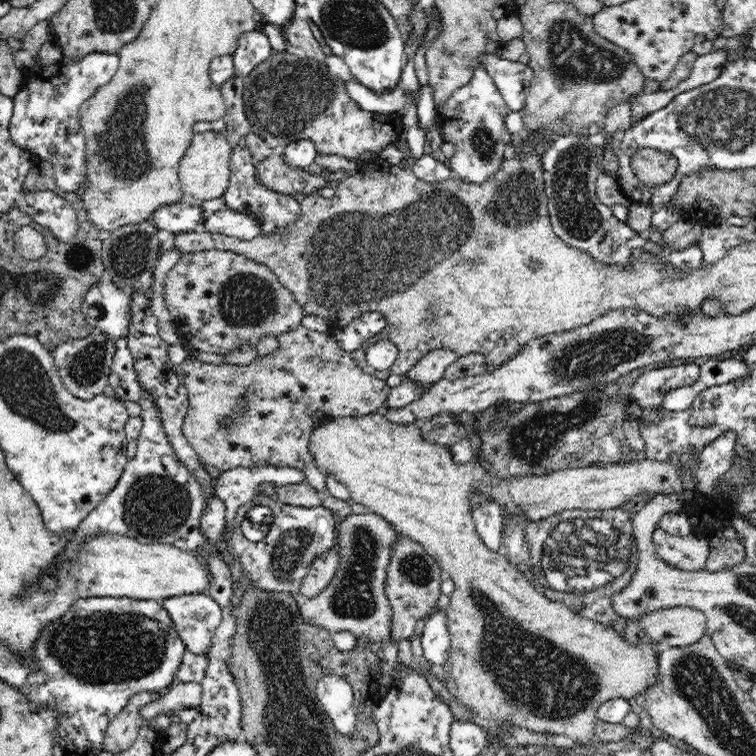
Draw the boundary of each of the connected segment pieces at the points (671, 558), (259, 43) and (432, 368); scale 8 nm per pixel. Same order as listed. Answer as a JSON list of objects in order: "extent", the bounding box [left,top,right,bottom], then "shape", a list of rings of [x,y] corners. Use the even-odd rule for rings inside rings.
[{"extent":[652,527,708,572],"shape":[[[664,527],[654,528],[652,541],[657,554],[671,567],[688,572],[704,570],[708,560],[708,541],[690,532],[686,536],[671,535]]]},{"extent":[233,29,273,79],"shape":[[[256,29],[242,33],[238,37],[236,50],[233,52],[235,76],[246,79],[256,66],[271,57],[273,51],[268,42],[268,37]]]},{"extent":[386,350,459,388],"shape":[[[434,350],[428,355],[424,355],[412,368],[406,372],[406,376],[390,375],[386,378],[387,385],[394,388],[401,383],[402,379],[410,379],[420,387],[432,386],[435,382],[443,378],[445,368],[452,362],[456,362],[459,356],[452,350]]]}]

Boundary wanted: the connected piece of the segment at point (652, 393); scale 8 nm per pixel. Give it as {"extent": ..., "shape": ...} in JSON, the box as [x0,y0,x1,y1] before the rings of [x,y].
{"extent":[630,363,700,409],"shape":[[[695,363],[654,368],[638,376],[630,396],[643,409],[660,408],[667,392],[694,384],[699,374],[700,365]]]}

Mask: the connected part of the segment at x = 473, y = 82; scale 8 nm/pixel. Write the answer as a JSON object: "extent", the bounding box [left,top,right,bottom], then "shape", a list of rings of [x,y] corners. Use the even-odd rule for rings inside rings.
{"extent":[435,67,512,184],"shape":[[[482,67],[476,68],[468,85],[461,86],[442,104],[435,117],[436,129],[442,135],[444,143],[455,147],[453,163],[449,166],[454,177],[472,184],[482,184],[492,178],[508,153],[512,133],[505,126],[511,111],[505,104],[494,80]]]}

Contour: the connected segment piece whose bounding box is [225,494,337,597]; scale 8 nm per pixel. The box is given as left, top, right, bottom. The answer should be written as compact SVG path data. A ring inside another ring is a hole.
M255 495L252 501L238 509L233 526L233 535L226 541L226 552L231 561L240 565L241 574L248 577L254 587L264 592L289 592L296 597L309 567L316 558L336 545L336 520L330 509L322 506L292 506L271 499L268 495ZM256 505L268 505L274 512L274 522L261 542L250 542L242 532L241 524L248 509Z

